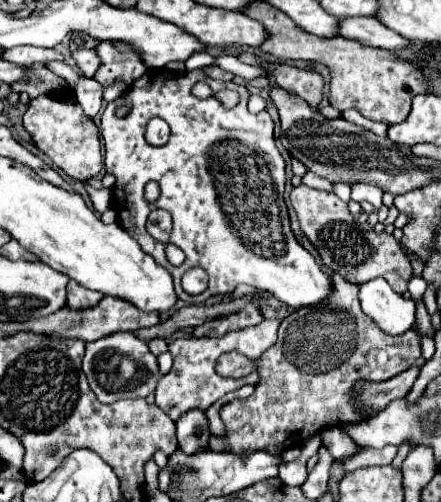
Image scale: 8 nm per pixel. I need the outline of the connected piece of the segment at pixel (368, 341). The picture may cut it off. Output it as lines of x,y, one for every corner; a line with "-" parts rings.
337,272
331,274
331,298
319,306
303,306
289,316
283,318
279,326
279,338
275,346
271,346
259,360
259,384
255,392
243,400
231,400
221,408
221,420
227,426
227,436
217,438
211,436
210,448
215,451
232,451
237,454
247,454
256,450
265,450
269,454
281,454
283,446
301,446
305,438
325,430
335,424
353,424
361,422
359,410
355,410
355,382
383,382
387,378
397,376
399,372
411,366
423,366
425,358
421,356
421,340
413,330
408,330
401,336
383,334
371,318
367,318
359,306
357,290
359,286
341,278

